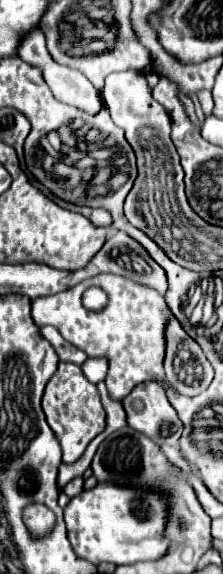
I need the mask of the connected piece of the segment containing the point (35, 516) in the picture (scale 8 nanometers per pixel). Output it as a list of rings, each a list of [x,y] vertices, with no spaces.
[[[27,505],[23,509],[23,521],[31,537],[43,537],[45,533],[49,533],[49,529],[53,529],[55,515],[45,505]]]

